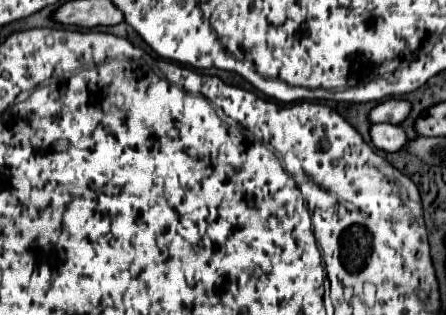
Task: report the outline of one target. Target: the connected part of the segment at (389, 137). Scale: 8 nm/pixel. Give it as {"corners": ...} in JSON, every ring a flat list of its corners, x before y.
{"corners":[[371,124,369,134,375,148,385,152,397,152,407,142,405,132,401,130,401,126,395,126,395,124]]}

